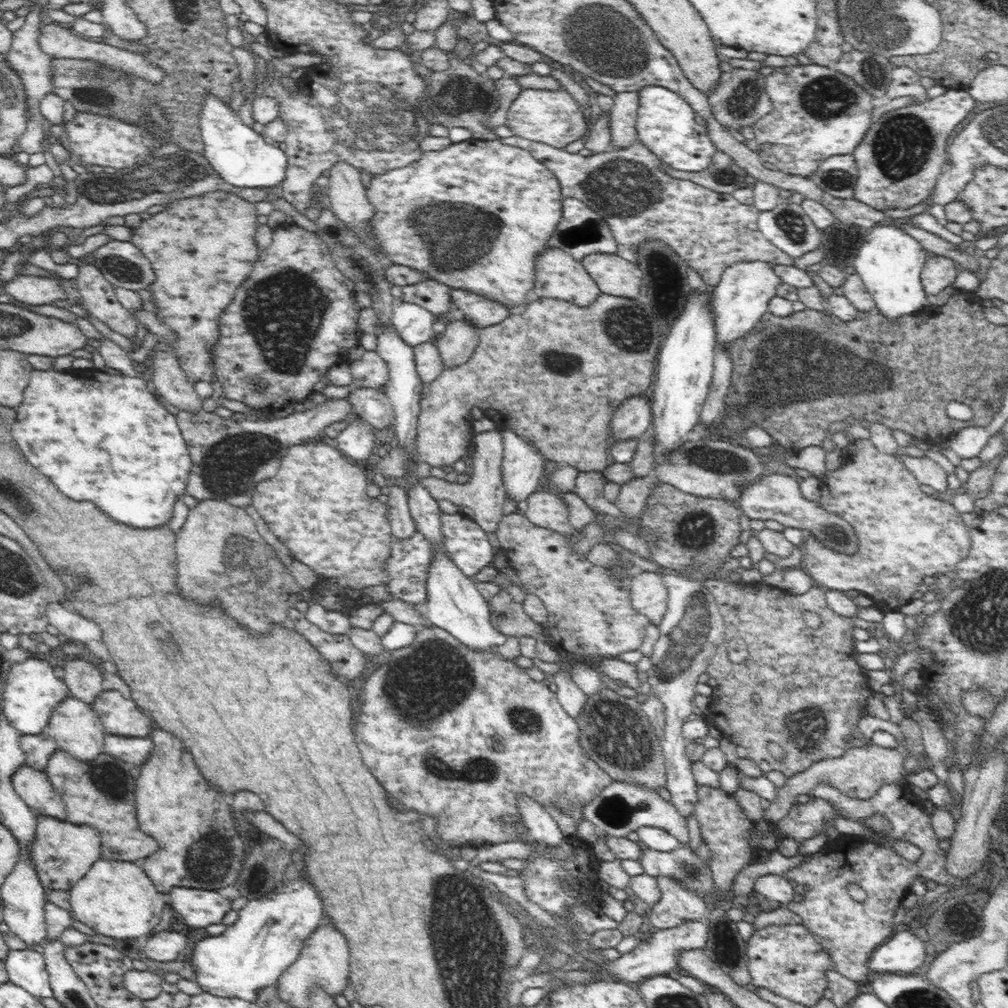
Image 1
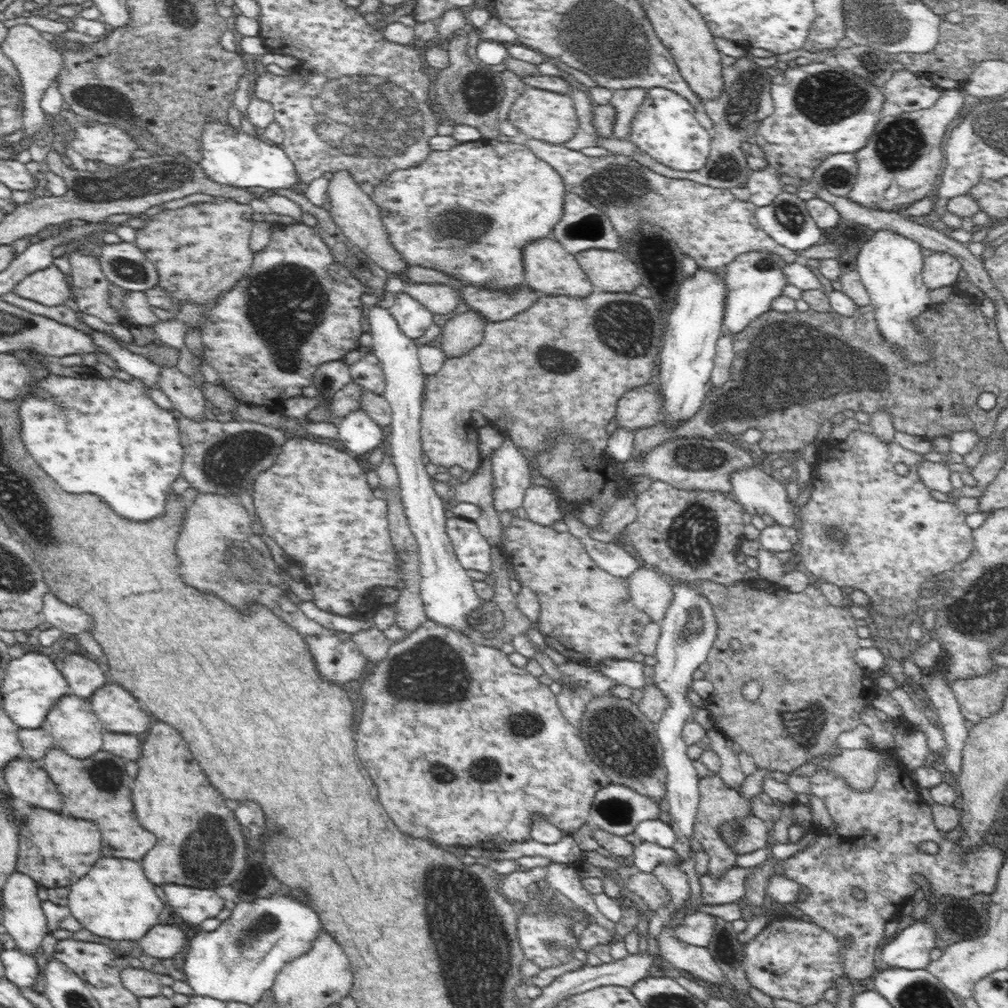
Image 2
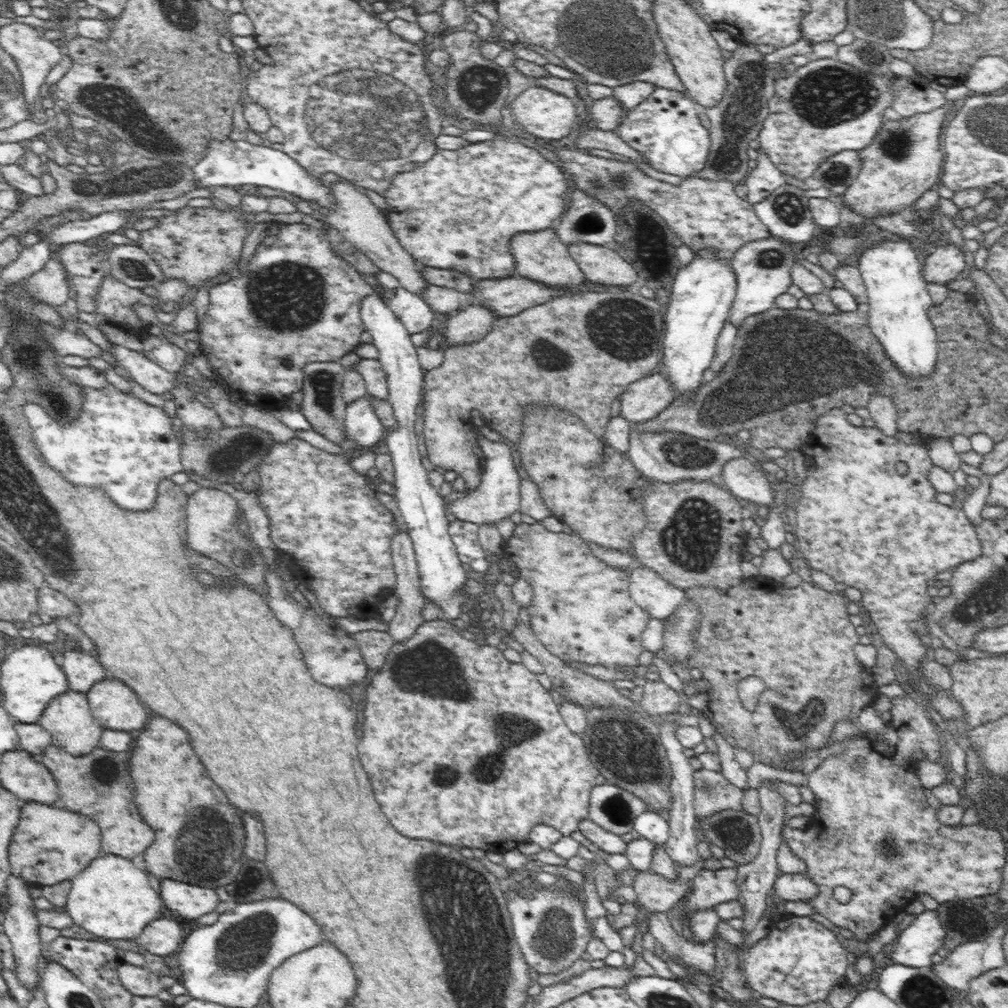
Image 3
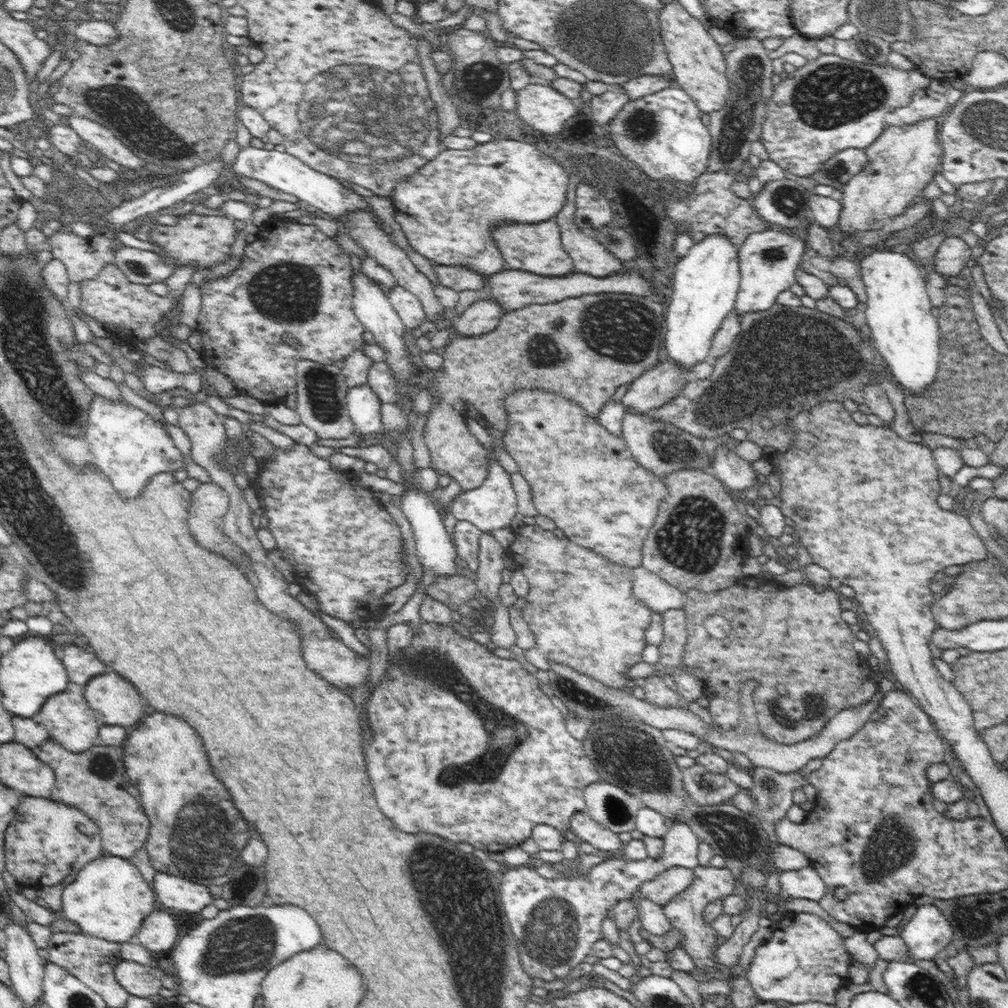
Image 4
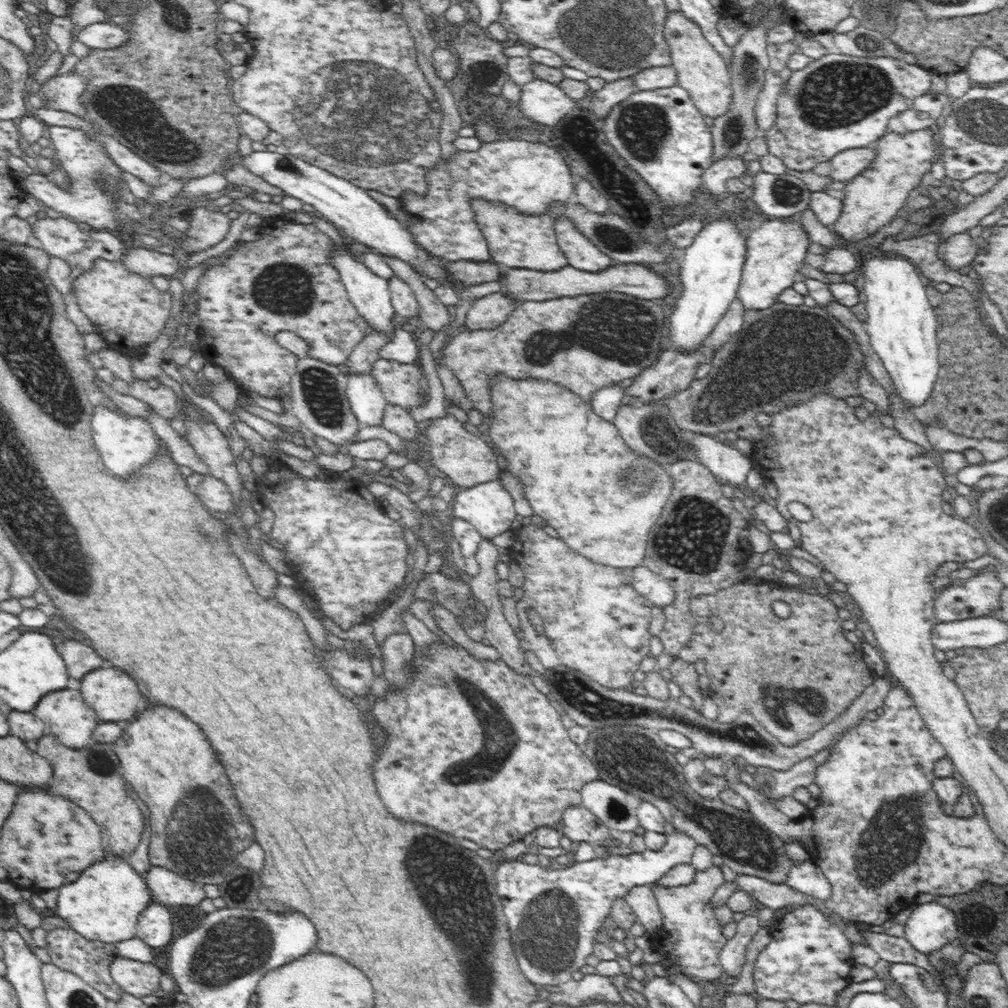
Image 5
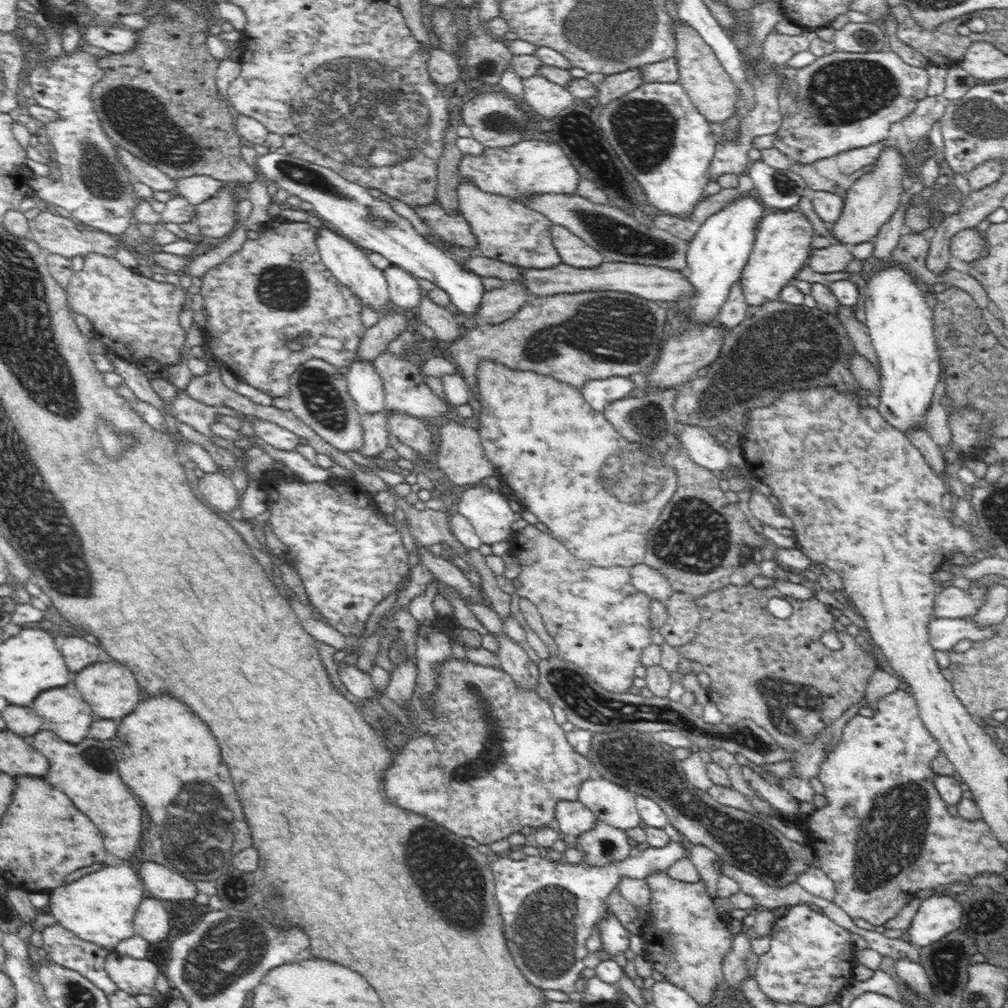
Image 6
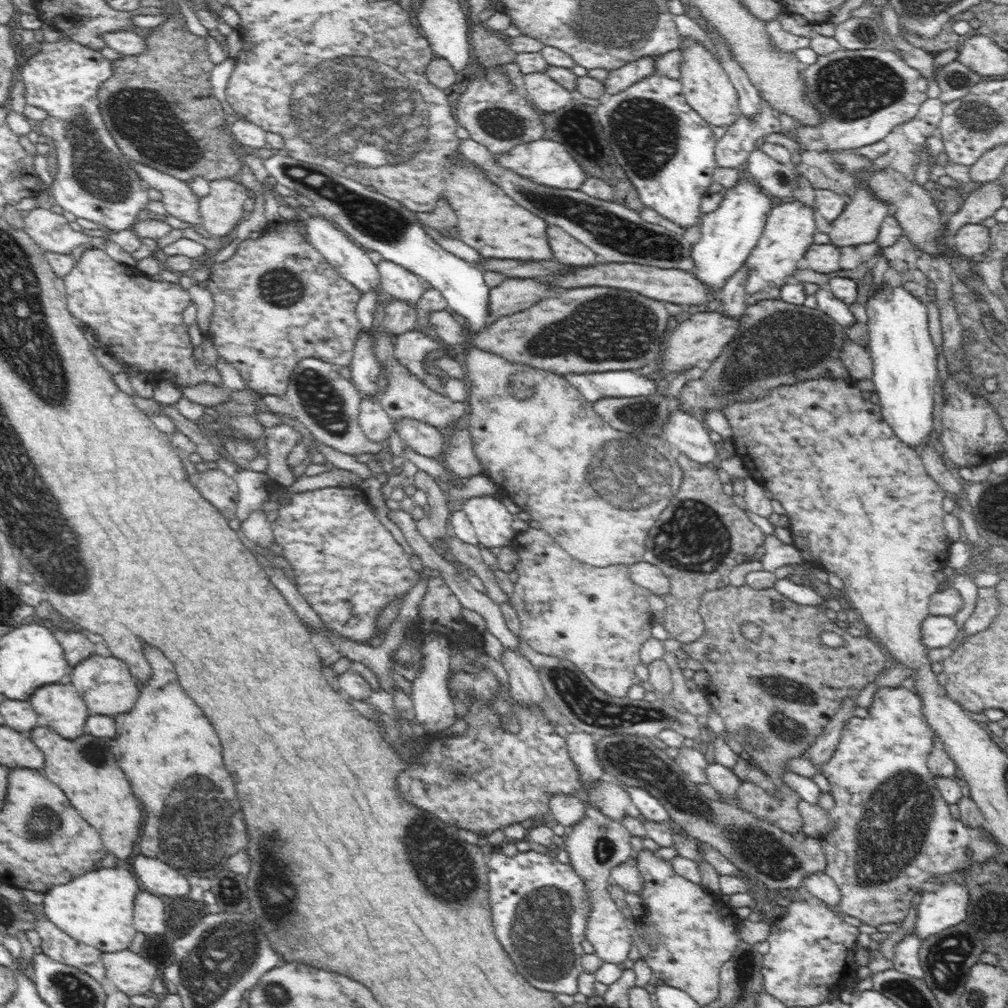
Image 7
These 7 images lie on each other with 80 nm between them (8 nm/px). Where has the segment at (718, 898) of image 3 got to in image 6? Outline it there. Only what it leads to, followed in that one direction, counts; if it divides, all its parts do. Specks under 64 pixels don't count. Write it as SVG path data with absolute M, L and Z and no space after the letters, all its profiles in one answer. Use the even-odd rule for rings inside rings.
M654 871L645 878L645 881L651 894L651 920L648 923L654 926L656 932L654 943L644 944L646 950L642 952L646 955L646 959L654 964L654 969L664 976L665 982L685 990L699 1005L709 1004L710 1000L714 999L718 984L723 982L722 960L730 952L735 934L730 933L726 927L727 919L718 913L714 906L714 898L705 891L705 882L685 883L670 877L667 871Z

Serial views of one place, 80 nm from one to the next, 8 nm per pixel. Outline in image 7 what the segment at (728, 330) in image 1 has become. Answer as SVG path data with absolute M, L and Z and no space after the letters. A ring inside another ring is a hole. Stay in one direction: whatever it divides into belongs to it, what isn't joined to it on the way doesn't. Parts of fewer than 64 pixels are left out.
M798 200L782 202L772 208L766 227L756 247L750 252L746 266L749 276L745 287L745 304L753 305L766 299L781 299L781 288L798 269L798 261L804 258L817 232L816 210Z

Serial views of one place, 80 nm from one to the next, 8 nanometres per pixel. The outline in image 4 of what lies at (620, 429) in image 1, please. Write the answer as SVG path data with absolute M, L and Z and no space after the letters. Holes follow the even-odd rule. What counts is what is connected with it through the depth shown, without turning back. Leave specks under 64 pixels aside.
M666 360L628 384L621 401L626 411L649 414L652 409L657 409L677 397L685 383L691 379L690 375L687 370Z

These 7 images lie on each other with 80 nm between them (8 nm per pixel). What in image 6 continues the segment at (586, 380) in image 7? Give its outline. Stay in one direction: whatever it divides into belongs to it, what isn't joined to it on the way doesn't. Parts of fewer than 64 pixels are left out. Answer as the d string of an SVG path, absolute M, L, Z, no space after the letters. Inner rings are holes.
M609 376L590 379L579 391L594 410L602 413L607 404L631 396L635 388L629 376Z

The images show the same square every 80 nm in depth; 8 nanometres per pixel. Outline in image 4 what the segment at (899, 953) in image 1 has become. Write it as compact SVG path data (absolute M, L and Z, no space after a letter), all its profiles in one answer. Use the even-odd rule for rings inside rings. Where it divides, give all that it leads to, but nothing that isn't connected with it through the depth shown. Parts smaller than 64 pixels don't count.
M921 905L900 933L910 959L933 960L952 940L952 925L936 905Z

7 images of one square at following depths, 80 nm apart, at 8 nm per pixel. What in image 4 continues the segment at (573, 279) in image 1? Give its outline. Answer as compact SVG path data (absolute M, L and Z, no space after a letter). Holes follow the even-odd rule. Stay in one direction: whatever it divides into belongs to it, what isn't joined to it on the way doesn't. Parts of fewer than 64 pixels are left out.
M554 218L548 222L540 222L540 224L506 222L506 224L500 224L492 235L494 235L494 243L498 251L502 253L506 261L506 269L528 271L551 278L568 276L575 271L573 261L562 247L560 228Z

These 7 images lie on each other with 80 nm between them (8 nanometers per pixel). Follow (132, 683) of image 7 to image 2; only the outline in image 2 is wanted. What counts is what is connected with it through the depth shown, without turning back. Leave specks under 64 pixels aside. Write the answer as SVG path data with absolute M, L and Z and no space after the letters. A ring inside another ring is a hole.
M105 683L88 700L105 731L144 736L150 730L150 716L122 685Z

